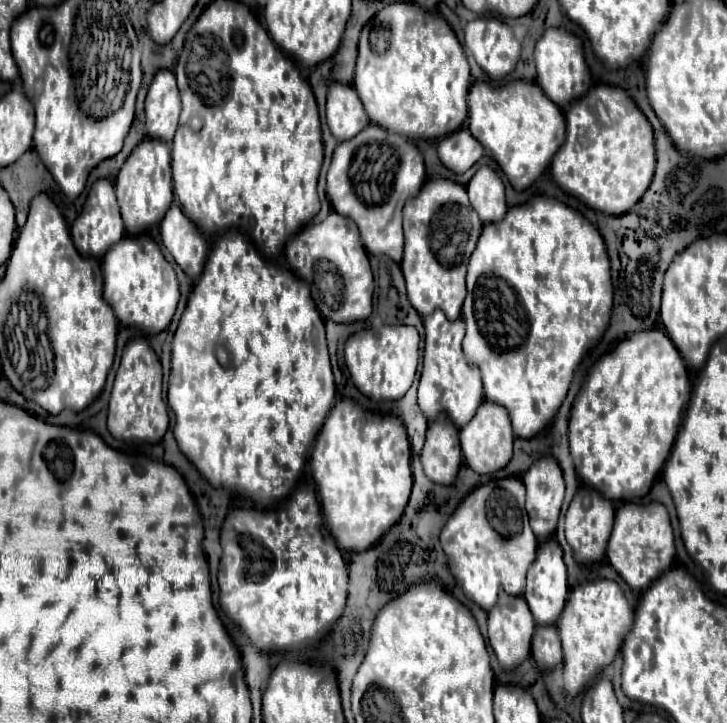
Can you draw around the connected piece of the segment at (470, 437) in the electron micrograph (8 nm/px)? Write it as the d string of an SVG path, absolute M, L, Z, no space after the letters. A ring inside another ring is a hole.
M482 402L474 414L474 418L460 428L460 444L462 444L462 454L466 464L478 472L478 474L492 474L508 464L512 458L512 442L514 442L514 432L510 426L510 416L502 406L494 402Z

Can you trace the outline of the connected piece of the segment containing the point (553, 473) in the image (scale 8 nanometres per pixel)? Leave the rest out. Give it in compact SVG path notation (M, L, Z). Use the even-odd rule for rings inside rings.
M540 458L522 476L528 490L526 512L530 516L530 526L540 542L550 538L556 530L560 516L560 506L564 500L564 478L558 470L554 458Z

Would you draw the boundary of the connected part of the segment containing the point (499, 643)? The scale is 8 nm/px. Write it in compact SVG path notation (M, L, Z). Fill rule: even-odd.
M502 590L496 606L488 612L488 640L502 668L512 670L528 658L534 626L536 622L534 622L534 616L530 614L530 608L526 606L526 600L522 596L510 596Z

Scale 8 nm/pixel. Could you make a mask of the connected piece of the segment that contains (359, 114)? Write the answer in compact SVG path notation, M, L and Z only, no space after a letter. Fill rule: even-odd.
M330 84L326 122L336 140L350 140L368 126L370 120L366 118L366 110L362 110L362 100L358 94L354 94L354 88L350 84Z

